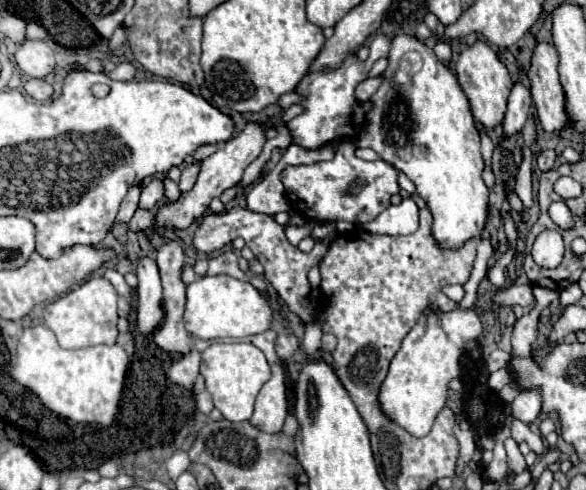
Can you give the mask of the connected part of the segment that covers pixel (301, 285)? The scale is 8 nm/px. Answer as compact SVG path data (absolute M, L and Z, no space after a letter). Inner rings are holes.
M231 207L225 213L205 213L203 219L201 219L199 229L193 235L193 245L197 247L197 251L213 253L213 251L229 245L235 237L245 239L247 247L253 251L253 255L265 267L265 273L263 273L265 279L275 287L275 291L285 301L289 311L293 311L305 323L315 321L317 319L317 309L313 305L303 305L303 301L311 293L307 273L313 265L319 265L319 261L327 253L327 247L323 243L315 243L315 247L309 253L303 253L289 243L289 239L285 237L285 227L279 225L271 215L255 213L255 211L245 209L245 207Z

